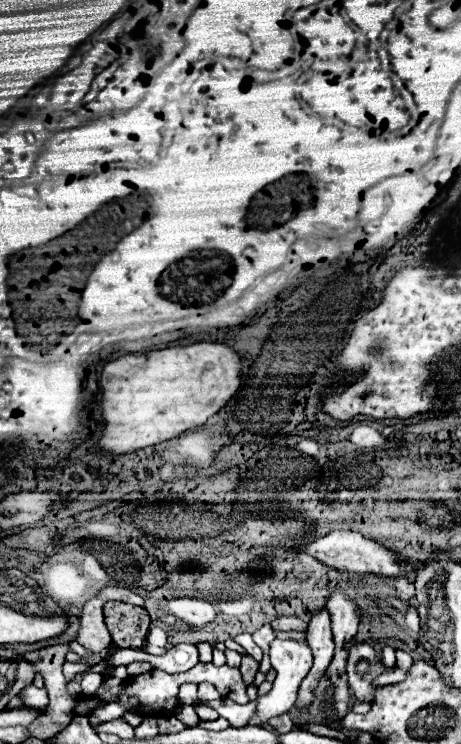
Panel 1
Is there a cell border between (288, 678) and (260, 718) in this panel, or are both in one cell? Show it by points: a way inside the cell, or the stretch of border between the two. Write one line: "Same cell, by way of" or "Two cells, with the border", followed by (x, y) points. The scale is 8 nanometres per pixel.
Same cell, by way of (277, 698)

